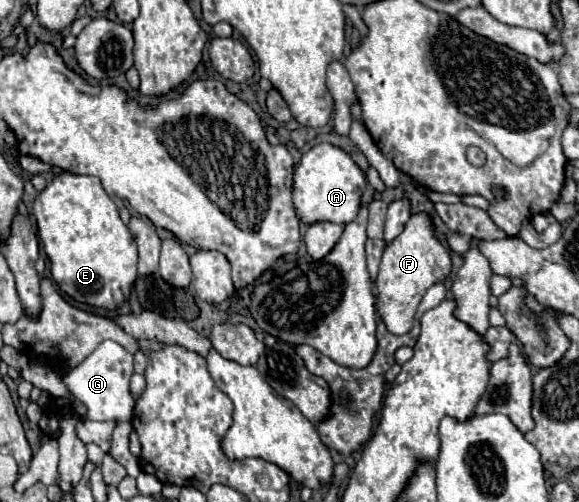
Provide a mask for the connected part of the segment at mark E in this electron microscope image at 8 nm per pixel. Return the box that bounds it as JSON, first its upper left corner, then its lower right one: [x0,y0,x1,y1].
[32,171,138,309]

